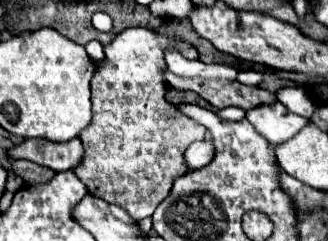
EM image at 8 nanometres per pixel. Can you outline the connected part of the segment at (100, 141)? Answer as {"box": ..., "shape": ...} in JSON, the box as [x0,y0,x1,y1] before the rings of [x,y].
{"box":[74,28,206,220],"shape":[[[126,28],[108,46],[104,46],[106,68],[98,68],[90,82],[94,116],[90,126],[80,134],[86,154],[80,162],[80,168],[74,170],[76,176],[86,184],[92,196],[98,196],[112,204],[120,204],[136,220],[152,216],[158,204],[168,196],[174,180],[190,172],[190,166],[184,160],[184,152],[192,142],[206,138],[206,128],[200,122],[184,116],[164,98],[166,84],[164,80],[160,80],[160,72],[164,70],[166,46],[172,46],[186,58],[196,60],[196,50],[190,44],[176,44],[174,40],[168,40],[164,36],[156,36],[156,32],[148,28]]]}

